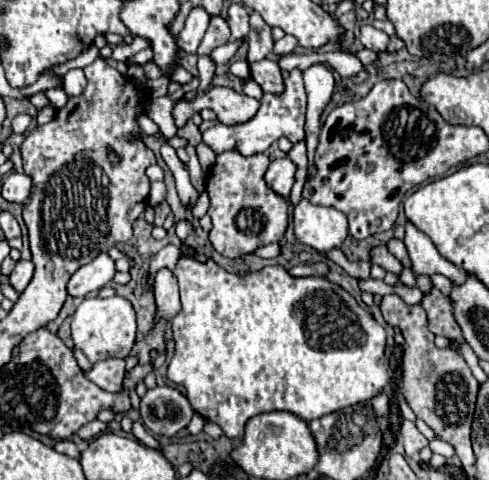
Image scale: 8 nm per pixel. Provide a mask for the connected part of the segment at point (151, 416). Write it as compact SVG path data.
M156 385L140 399L140 415L142 423L150 431L172 437L190 423L194 409L178 389L170 385Z

